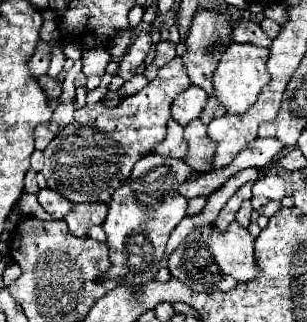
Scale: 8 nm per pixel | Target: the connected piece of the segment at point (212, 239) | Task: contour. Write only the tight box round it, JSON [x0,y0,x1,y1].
[168,221,262,293]

